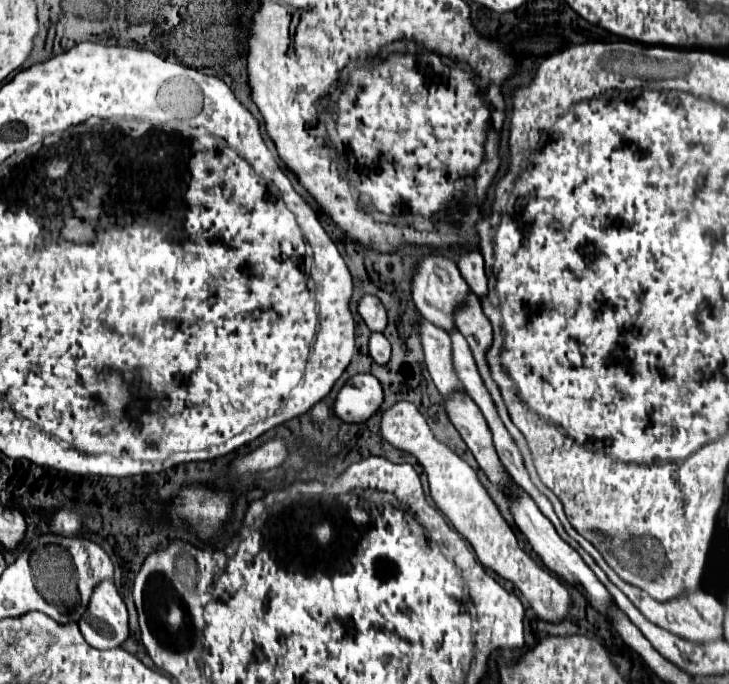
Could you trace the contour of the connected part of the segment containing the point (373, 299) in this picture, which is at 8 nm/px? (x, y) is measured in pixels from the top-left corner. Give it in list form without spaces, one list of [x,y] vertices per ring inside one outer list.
[[[363,296],[359,300],[357,312],[361,314],[361,318],[365,320],[367,328],[373,332],[383,332],[387,326],[387,312],[381,304],[381,300],[377,296]]]

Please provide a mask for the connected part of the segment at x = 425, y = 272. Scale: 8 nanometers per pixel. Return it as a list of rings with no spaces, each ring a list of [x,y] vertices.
[[[427,256],[419,262],[415,278],[413,278],[413,302],[421,316],[431,324],[443,330],[455,330],[455,312],[465,306],[465,298],[469,294],[469,286],[463,280],[459,268],[447,260],[445,256]]]

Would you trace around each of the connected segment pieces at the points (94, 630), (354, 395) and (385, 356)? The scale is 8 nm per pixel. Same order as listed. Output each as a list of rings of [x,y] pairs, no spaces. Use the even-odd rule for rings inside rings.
[[[103,582],[97,586],[87,612],[79,622],[79,630],[85,640],[99,650],[117,648],[127,640],[127,608],[113,582]]]
[[[357,374],[339,392],[335,414],[345,422],[367,422],[383,404],[383,390],[375,376]]]
[[[371,334],[369,352],[371,352],[371,358],[379,366],[385,366],[389,362],[389,358],[391,358],[391,346],[389,346],[389,342],[387,342],[387,338],[383,334]]]

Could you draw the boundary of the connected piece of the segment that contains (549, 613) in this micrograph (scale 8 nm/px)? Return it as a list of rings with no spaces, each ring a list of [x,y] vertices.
[[[399,402],[381,416],[381,434],[387,442],[397,446],[399,450],[411,452],[417,456],[421,466],[429,476],[429,490],[435,506],[449,518],[453,528],[473,546],[477,560],[495,570],[505,580],[513,582],[523,596],[527,598],[529,606],[541,620],[559,622],[571,610],[571,598],[567,592],[567,584],[535,564],[535,560],[517,546],[517,536],[511,526],[501,516],[499,508],[479,482],[475,470],[461,460],[455,452],[451,452],[445,444],[435,440],[431,434],[423,414],[411,402]]]

